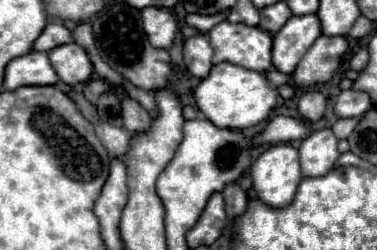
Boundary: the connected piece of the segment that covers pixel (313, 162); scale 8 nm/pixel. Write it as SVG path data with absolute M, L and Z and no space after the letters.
M316 130L300 144L302 176L324 176L330 172L340 156L338 140L332 130Z

